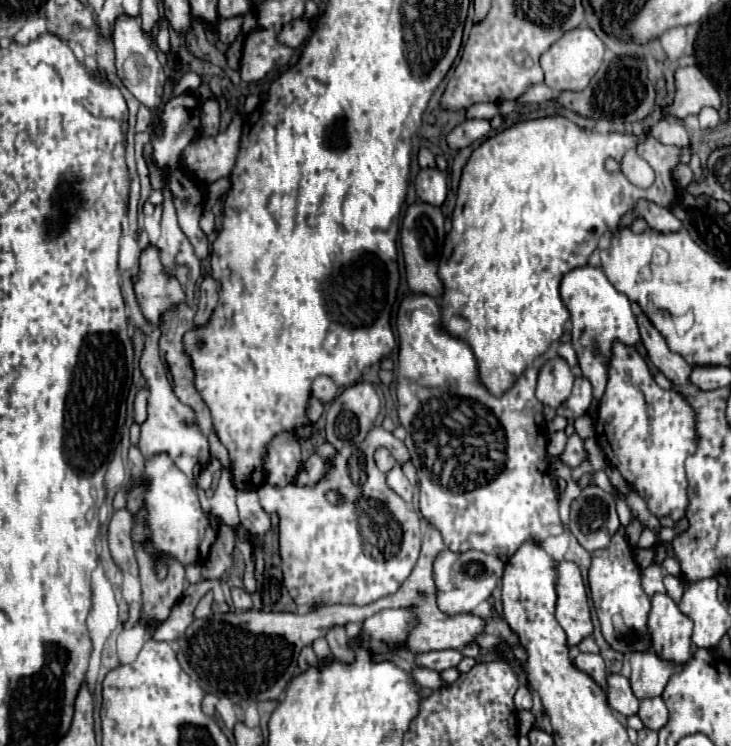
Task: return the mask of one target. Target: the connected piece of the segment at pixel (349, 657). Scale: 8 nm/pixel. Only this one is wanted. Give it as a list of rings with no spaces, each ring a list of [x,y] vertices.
[[[333,627],[327,633],[327,641],[329,641],[329,647],[333,651],[333,657],[337,661],[341,661],[341,663],[353,663],[355,661],[355,651],[351,649],[349,637],[345,635],[345,629],[343,627]]]

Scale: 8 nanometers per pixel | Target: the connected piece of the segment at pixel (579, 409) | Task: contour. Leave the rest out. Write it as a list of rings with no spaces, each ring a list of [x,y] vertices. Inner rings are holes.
[[[577,377],[571,397],[557,409],[557,413],[563,415],[565,419],[573,421],[573,419],[587,413],[587,409],[591,405],[591,399],[593,399],[591,397],[591,383],[585,377]]]

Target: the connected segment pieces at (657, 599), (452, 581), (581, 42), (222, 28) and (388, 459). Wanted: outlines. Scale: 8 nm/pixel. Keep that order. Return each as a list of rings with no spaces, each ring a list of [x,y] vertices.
[[[655,595],[651,605],[647,627],[653,651],[663,661],[683,665],[691,655],[691,619],[679,611],[669,595]]]
[[[441,551],[433,561],[433,579],[437,589],[437,605],[445,615],[461,615],[471,613],[481,601],[485,601],[497,587],[503,575],[505,563],[495,555],[487,555],[481,551]]]
[[[583,27],[583,29],[565,33],[557,43],[553,43],[541,55],[541,69],[545,73],[545,85],[557,91],[583,91],[589,85],[591,77],[599,71],[603,53],[605,53],[605,45],[591,29]]]
[[[237,15],[231,19],[221,19],[219,21],[219,39],[225,45],[231,45],[237,39],[237,35],[241,33],[241,25],[243,25],[243,15]]]
[[[379,447],[379,449],[375,451],[375,463],[377,463],[377,467],[379,467],[383,473],[387,473],[391,467],[397,465],[395,459],[393,459],[393,455],[391,455],[385,447]]]

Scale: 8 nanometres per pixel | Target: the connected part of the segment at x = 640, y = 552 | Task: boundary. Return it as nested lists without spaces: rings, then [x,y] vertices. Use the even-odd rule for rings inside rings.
[[[638,549],[635,552],[636,562],[641,570],[646,569],[653,560],[655,549]]]

